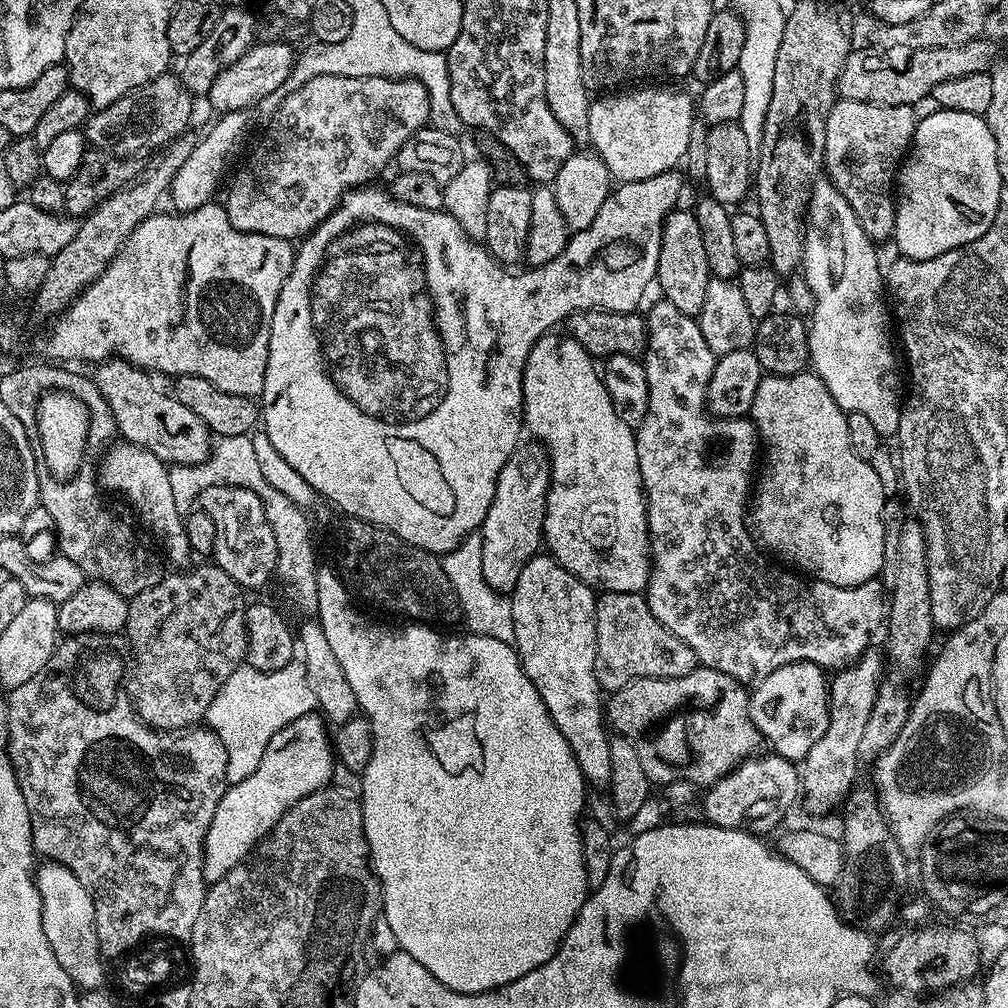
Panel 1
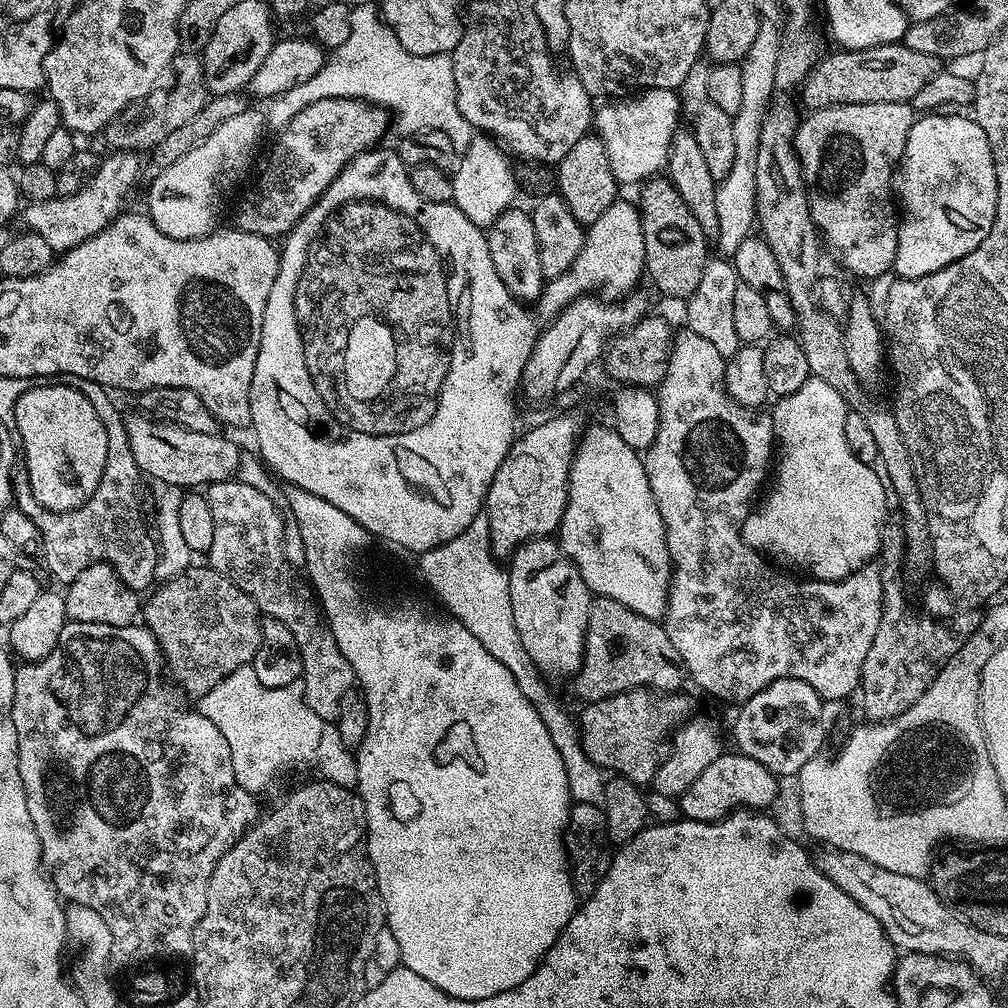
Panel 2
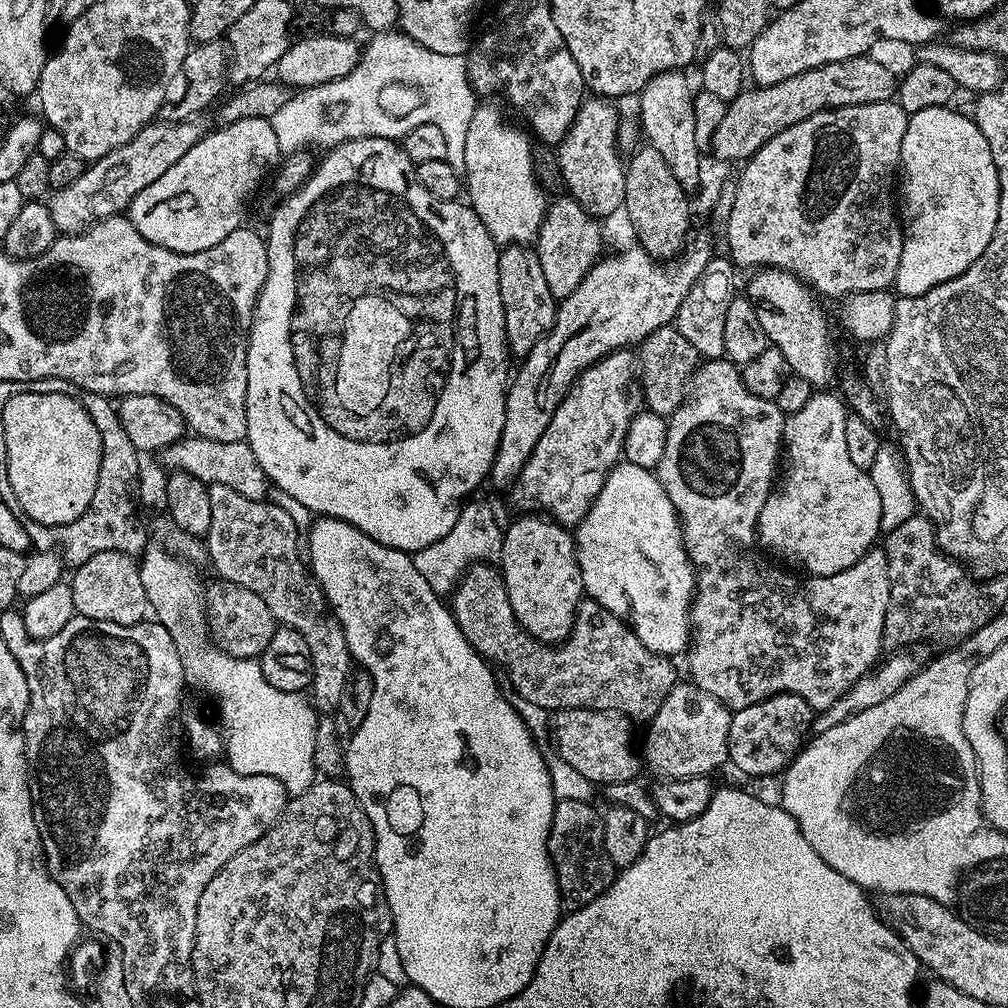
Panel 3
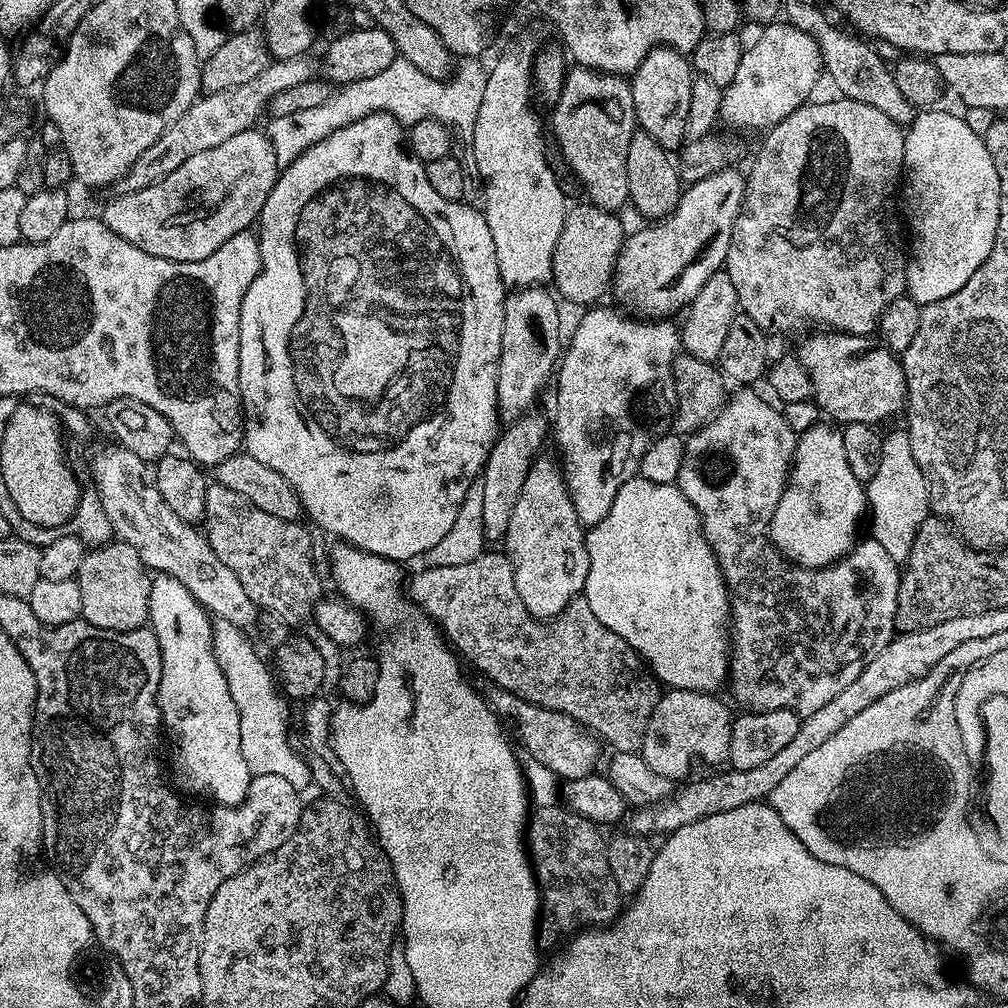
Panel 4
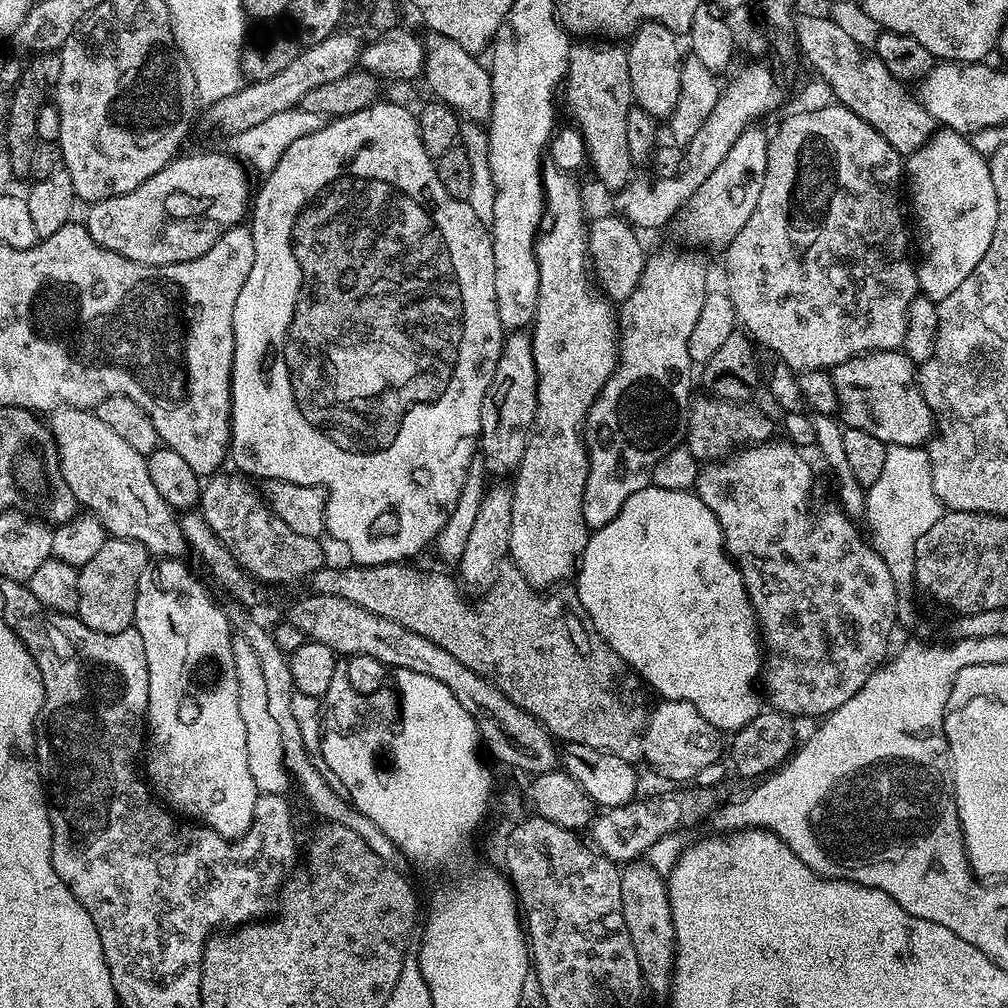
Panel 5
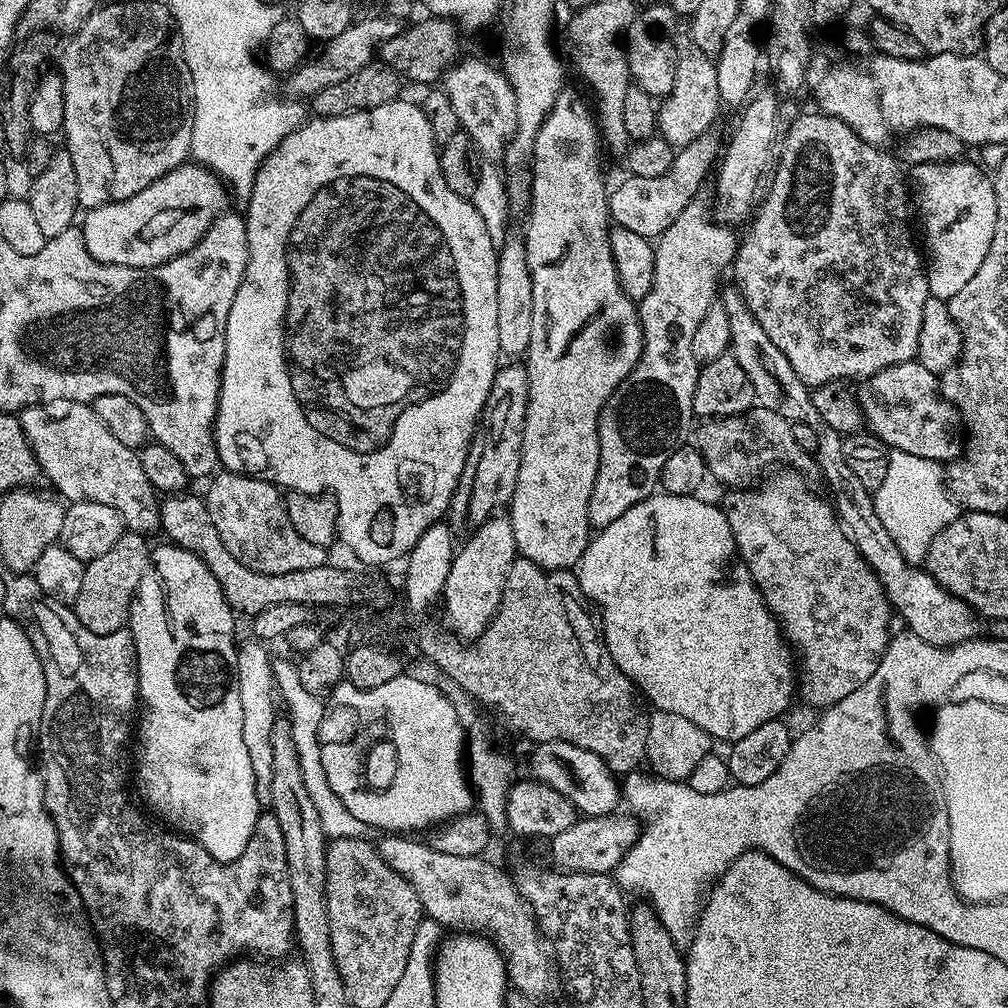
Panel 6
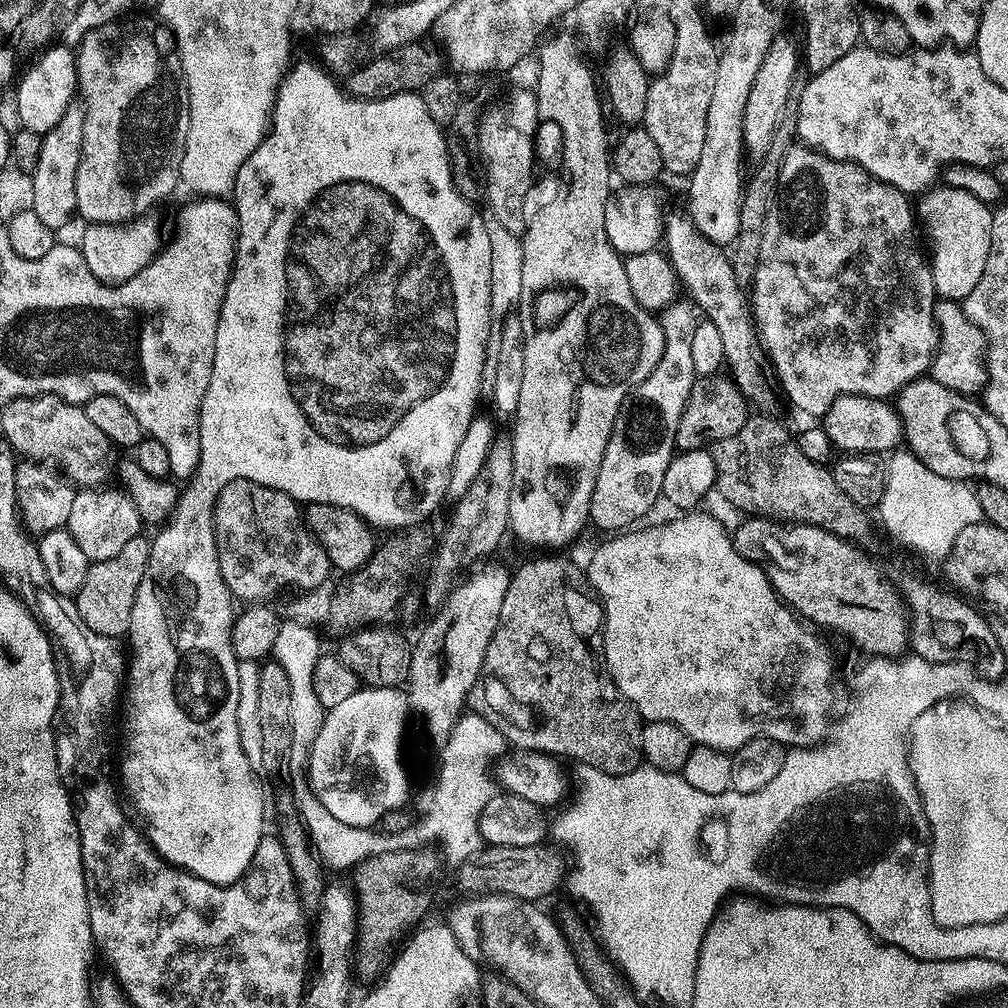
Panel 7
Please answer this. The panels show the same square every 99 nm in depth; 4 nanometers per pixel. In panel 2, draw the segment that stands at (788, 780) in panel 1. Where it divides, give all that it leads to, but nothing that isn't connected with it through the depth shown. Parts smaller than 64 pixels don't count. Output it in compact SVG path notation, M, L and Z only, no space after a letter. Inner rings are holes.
M735 750L725 751L706 770L691 782L678 799L680 815L685 820L712 823L714 820L723 820L729 812L736 809L764 810L767 804L776 800L776 784L778 778L762 762L742 755Z

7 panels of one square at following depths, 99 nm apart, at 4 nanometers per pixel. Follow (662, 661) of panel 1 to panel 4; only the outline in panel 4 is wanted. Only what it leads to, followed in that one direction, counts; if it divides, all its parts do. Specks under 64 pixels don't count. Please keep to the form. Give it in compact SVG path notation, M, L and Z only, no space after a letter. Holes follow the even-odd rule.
M485 550L481 552L478 558L470 558L470 562L462 562L458 566L438 566L437 568L424 566L424 569L409 584L407 581L406 596L407 599L411 600L413 604L418 605L436 623L437 628L440 629L449 645L465 661L468 659L482 675L489 676L492 679L489 681L495 687L504 688L510 694L514 694L518 698L525 700L527 704L537 704L546 710L558 710L562 714L574 718L583 728L587 728L593 736L603 741L607 747L609 744L612 750L616 752L635 752L639 749L650 714L654 714L656 704L662 695L661 685L658 683L656 677L652 675L651 668L644 663L643 658L626 641L618 638L618 634L614 634L612 630L606 630L606 626L602 626L602 622L598 622L598 618L594 618L594 614L590 610L590 602L586 602L586 598L582 594L573 598L557 616L551 618L534 617L528 613L526 606L522 606L522 598L518 598L518 590L514 586L512 564L509 562L507 555L500 550L497 550L497 552Z

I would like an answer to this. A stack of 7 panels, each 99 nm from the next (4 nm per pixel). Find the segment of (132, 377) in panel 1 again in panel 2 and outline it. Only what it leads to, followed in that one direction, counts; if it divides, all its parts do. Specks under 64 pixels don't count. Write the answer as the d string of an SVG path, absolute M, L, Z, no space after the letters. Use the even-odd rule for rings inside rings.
M129 415L124 425L130 450L134 450L134 462L138 462L145 477L153 476L164 486L196 490L214 482L233 479L239 473L242 451L234 441L227 440L221 434L195 432L177 424L154 420L151 416L135 415Z

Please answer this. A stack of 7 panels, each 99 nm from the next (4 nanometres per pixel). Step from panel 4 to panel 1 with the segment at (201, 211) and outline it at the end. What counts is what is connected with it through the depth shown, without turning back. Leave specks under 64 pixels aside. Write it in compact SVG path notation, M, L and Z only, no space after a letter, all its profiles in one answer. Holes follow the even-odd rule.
M246 110L232 111L223 113L217 120L219 120L204 137L202 136L196 143L194 153L186 158L186 162L182 162L182 170L178 170L178 174L174 174L172 179L172 186L170 189L170 197L172 196L172 204L177 213L190 212L194 209L200 208L202 205L209 203L215 196L214 192L217 190L220 182L223 180L230 164L237 156L248 132L250 124L250 115Z

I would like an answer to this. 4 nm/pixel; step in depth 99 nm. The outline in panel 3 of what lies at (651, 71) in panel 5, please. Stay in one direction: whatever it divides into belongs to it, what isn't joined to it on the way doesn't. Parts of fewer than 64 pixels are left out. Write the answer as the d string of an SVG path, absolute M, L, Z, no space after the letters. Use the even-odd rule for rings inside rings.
M683 71L663 72L658 74L639 92L640 120L642 136L647 147L662 154L666 166L670 166L674 178L684 187L685 192L692 194L700 184L700 156L702 149L694 135L694 88L688 85Z

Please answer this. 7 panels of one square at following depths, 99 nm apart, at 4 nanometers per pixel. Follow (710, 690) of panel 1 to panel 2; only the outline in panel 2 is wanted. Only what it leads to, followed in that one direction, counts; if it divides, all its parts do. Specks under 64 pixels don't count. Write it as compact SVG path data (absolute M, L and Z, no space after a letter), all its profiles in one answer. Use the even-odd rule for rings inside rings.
M631 688L610 698L591 701L585 707L588 709L578 716L580 745L600 769L623 776L639 786L651 785L662 759L660 743L663 740L665 743L673 729L693 711L691 698L680 695L684 694Z

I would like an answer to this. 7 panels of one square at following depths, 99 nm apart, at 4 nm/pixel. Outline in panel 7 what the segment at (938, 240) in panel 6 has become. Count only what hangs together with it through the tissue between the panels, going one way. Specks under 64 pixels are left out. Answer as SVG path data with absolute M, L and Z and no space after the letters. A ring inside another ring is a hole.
M933 186L918 202L918 220L932 243L930 267L937 297L962 302L978 286L990 254L993 209L965 189Z

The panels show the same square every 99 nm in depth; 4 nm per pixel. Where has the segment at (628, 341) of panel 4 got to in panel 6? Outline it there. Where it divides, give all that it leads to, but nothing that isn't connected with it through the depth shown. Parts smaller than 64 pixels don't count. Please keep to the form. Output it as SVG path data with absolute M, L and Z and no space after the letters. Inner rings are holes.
M693 202L666 226L666 230L654 244L654 282L646 295L638 301L640 325L644 335L644 349L640 361L634 370L606 402L602 414L598 418L598 446L600 461L598 462L598 478L594 478L594 490L590 490L590 506L588 522L593 529L599 530L610 526L617 518L622 518L630 506L645 500L657 491L660 482L660 471L666 466L666 458L672 451L681 447L684 427L694 420L692 403L694 402L694 386L698 382L701 365L694 358L694 330L698 330L698 322L706 310L718 296L716 279L720 271L726 269L736 259L738 236L727 224L716 219L713 209L701 202Z

